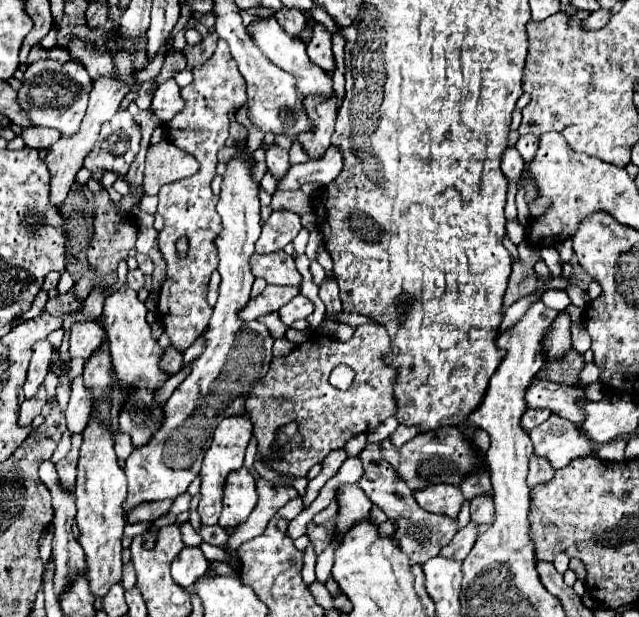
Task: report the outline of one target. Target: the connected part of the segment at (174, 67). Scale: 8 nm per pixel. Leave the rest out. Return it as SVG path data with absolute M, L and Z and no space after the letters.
M170 51L170 53L166 55L166 61L164 61L164 65L162 65L162 71L160 71L158 77L156 77L156 83L164 83L164 81L168 81L170 77L174 77L176 73L180 73L180 71L184 71L184 69L186 69L186 57L184 57L182 53Z

